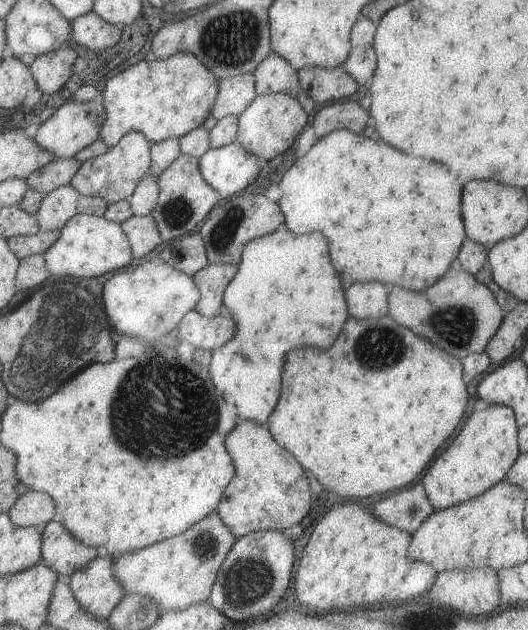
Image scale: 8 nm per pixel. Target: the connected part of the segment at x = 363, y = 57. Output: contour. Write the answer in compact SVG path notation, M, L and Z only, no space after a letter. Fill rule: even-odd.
M368 18L360 19L351 29L351 50L343 68L363 85L372 79L377 68L377 53L374 49L374 36L377 25Z

